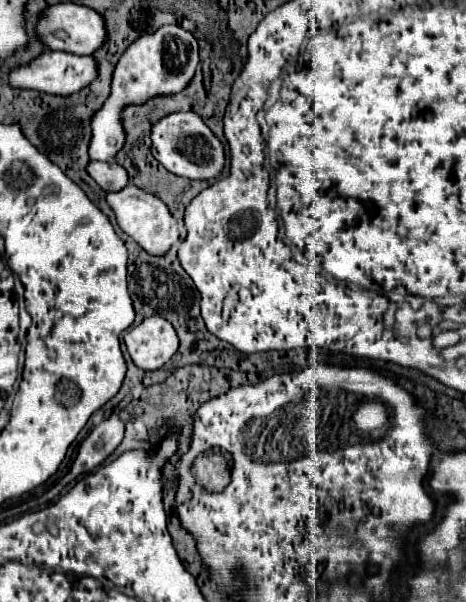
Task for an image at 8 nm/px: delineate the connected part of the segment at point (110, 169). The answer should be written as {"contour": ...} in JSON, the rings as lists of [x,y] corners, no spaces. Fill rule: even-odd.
{"contour":[[[91,160],[87,164],[87,172],[89,176],[105,190],[105,192],[113,192],[113,190],[121,190],[127,186],[129,178],[127,172],[117,164],[117,162],[97,162]]]}

